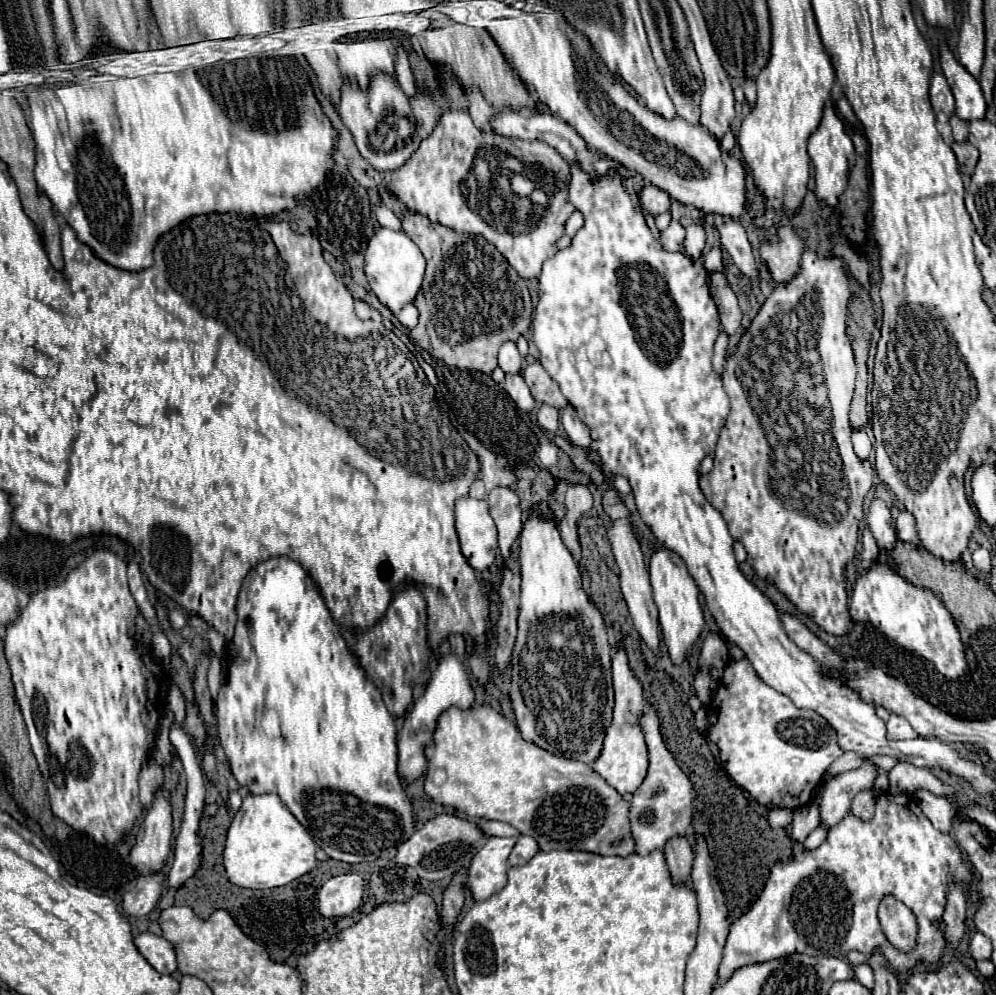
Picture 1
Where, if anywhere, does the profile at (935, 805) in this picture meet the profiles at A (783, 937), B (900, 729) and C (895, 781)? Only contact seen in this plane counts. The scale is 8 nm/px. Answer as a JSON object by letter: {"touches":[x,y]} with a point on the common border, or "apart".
{"A":{"touches":[928,818]},"B":"apart","C":{"touches":[929,791]}}

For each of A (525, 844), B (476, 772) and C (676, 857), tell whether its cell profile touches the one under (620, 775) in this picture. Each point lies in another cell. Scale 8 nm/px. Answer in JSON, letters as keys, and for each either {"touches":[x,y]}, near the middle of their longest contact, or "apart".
{"A":"apart","B":{"touches":[606,781]},"C":"apart"}

